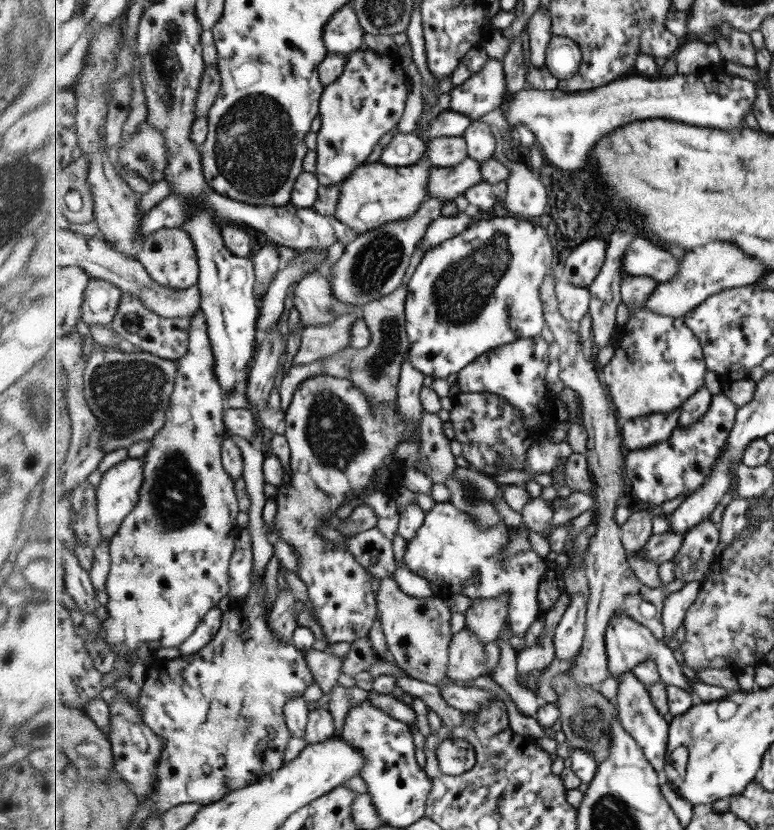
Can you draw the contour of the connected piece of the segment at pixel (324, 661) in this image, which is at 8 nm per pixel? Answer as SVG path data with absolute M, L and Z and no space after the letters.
M305 650L305 659L309 663L309 671L313 673L324 693L333 692L337 686L341 668L345 666L345 657L337 657L329 650Z

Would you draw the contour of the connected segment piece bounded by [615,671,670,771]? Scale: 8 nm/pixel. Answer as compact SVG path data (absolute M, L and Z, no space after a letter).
M634 671L626 672L617 676L618 692L615 703L618 705L620 720L624 729L632 734L639 746L644 750L648 761L652 763L656 769L663 770L665 765L669 765L667 752L670 722L667 722L663 715L653 702L649 687L634 673Z

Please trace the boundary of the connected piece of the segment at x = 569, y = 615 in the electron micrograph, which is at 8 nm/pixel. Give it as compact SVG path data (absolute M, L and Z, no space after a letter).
M582 595L571 596L571 604L555 629L554 645L557 660L576 659L584 646L586 622L588 621L588 603Z

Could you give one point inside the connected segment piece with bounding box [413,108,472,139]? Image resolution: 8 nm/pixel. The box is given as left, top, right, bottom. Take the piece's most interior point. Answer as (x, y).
(449, 123)

